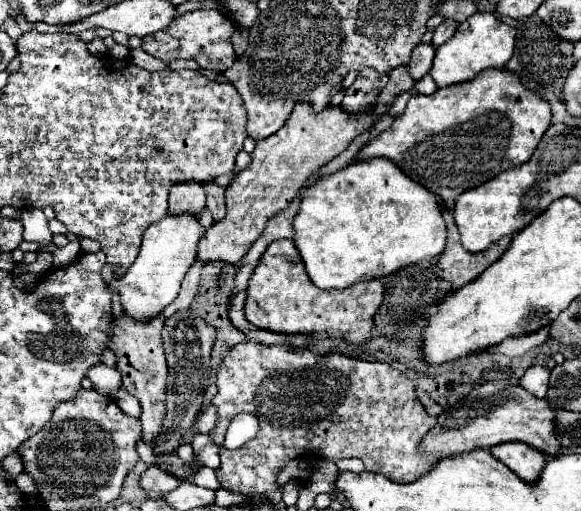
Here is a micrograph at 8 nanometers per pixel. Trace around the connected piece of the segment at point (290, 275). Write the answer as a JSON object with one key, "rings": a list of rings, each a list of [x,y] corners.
{"rings":[[[280,239],[270,243],[264,251],[248,281],[246,295],[246,319],[260,329],[290,335],[326,333],[328,337],[362,345],[372,339],[372,317],[382,303],[384,285],[380,279],[372,279],[356,283],[348,289],[318,289],[306,275],[304,261],[294,245],[294,239]]]}

